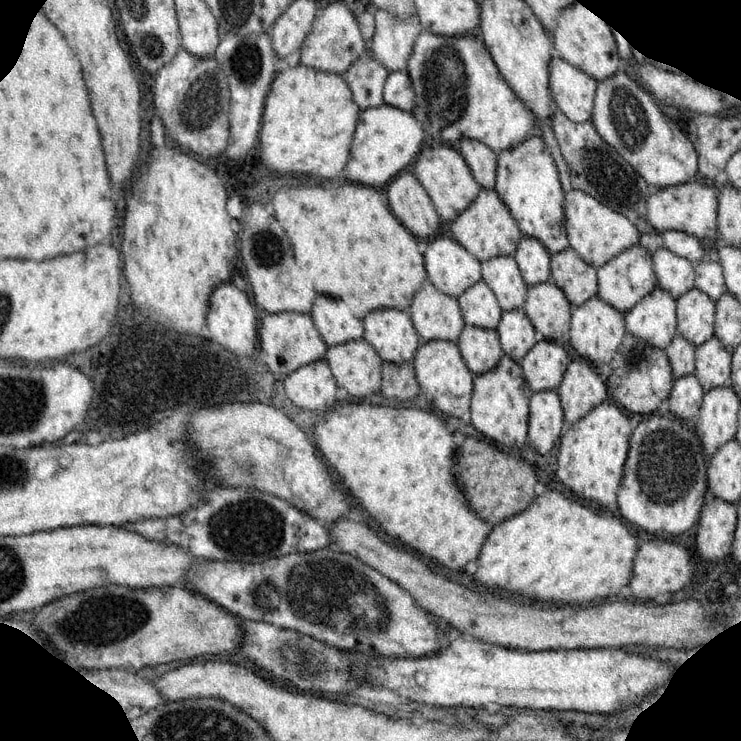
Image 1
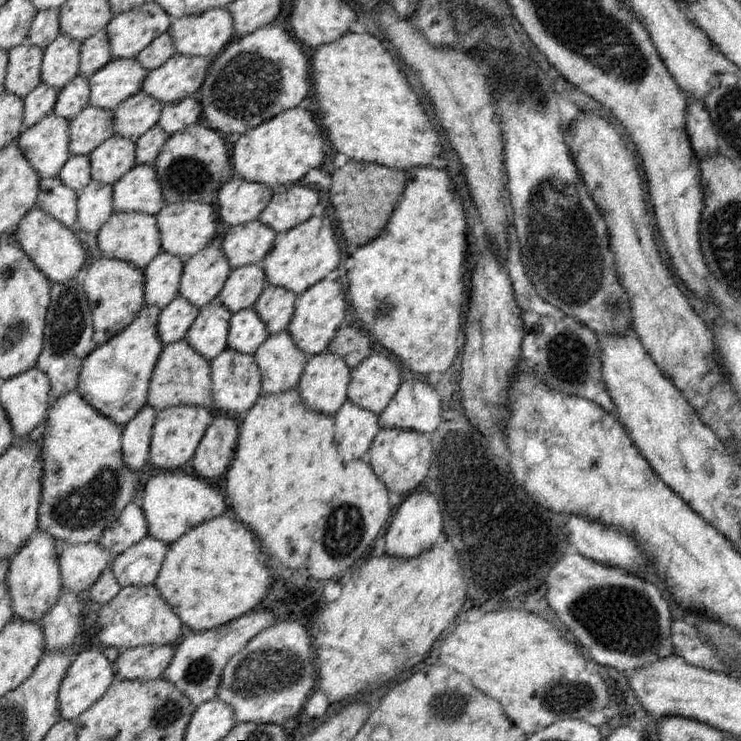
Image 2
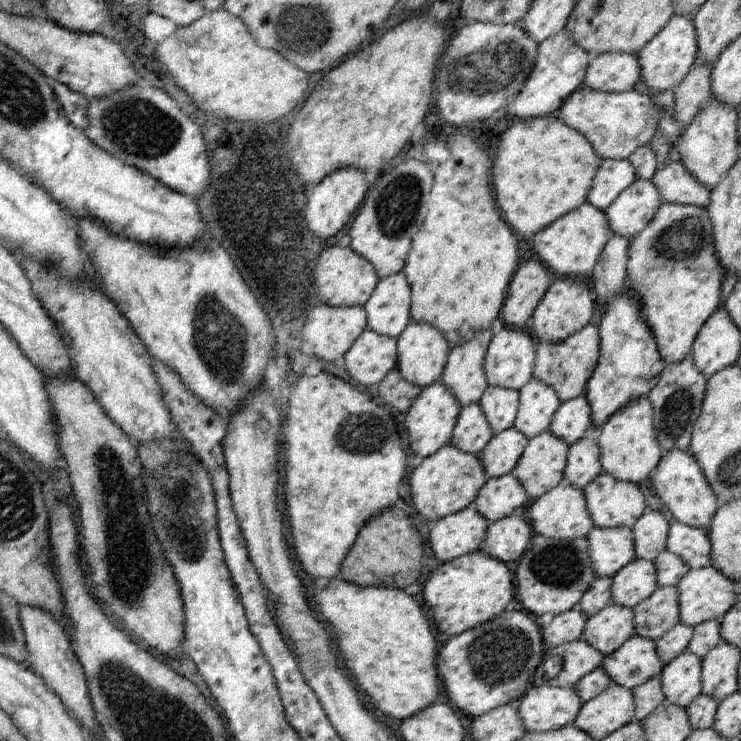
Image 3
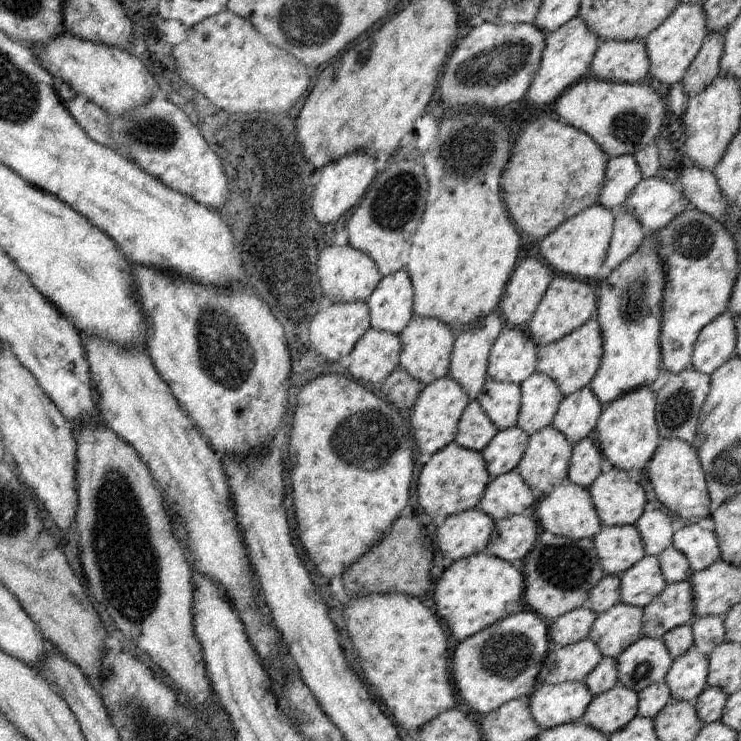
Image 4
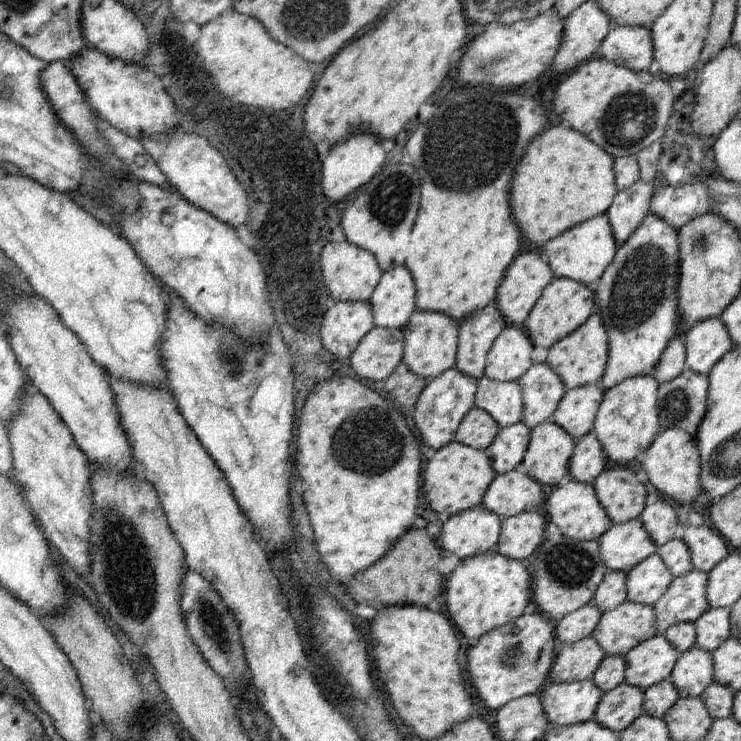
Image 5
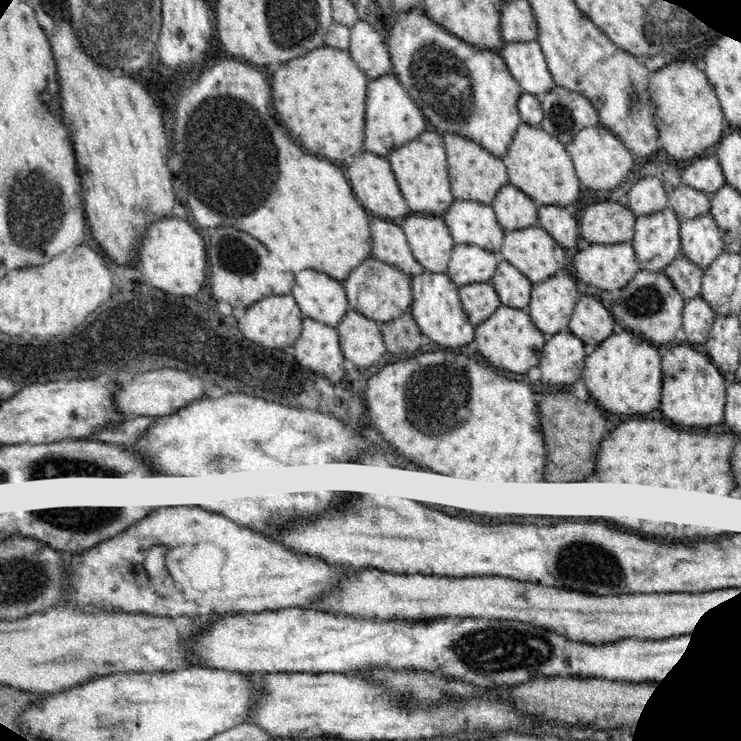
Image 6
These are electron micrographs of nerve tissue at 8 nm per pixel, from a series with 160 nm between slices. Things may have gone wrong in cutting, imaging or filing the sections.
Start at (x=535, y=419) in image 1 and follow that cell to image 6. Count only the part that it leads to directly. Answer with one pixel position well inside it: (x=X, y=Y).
(x=562, y=363)

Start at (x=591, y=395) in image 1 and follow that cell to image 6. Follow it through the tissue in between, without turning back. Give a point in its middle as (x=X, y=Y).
(x=591, y=321)

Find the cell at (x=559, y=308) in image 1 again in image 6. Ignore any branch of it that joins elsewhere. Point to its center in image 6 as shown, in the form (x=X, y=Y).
(x=536, y=253)

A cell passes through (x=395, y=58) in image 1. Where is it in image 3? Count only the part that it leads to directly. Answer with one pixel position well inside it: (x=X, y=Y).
(x=676, y=185)

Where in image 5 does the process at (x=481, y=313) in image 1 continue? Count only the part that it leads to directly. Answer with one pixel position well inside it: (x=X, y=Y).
(x=503, y=401)

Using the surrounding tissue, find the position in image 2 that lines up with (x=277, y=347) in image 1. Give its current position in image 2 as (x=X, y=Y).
(x=412, y=458)

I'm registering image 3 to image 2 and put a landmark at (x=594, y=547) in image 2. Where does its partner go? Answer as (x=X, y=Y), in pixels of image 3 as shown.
(x=149, y=191)

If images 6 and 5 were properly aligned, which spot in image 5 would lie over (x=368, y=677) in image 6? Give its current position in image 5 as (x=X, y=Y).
(x=120, y=530)

